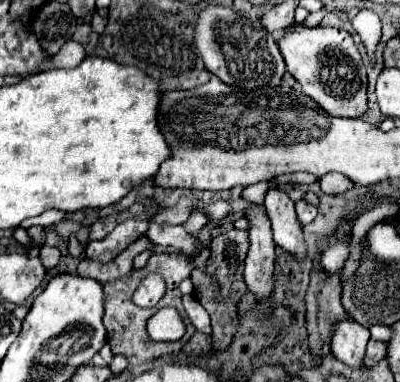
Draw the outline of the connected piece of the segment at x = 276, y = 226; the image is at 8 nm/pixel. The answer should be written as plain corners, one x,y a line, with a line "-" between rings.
269,180
271,188
265,194
265,208
271,220
271,228
273,228
273,240
277,246
281,246
283,250
291,252
297,258
305,256
305,242
303,242
303,230
301,224
295,216
295,206
293,200
283,192
277,190
277,186
273,186
275,180

